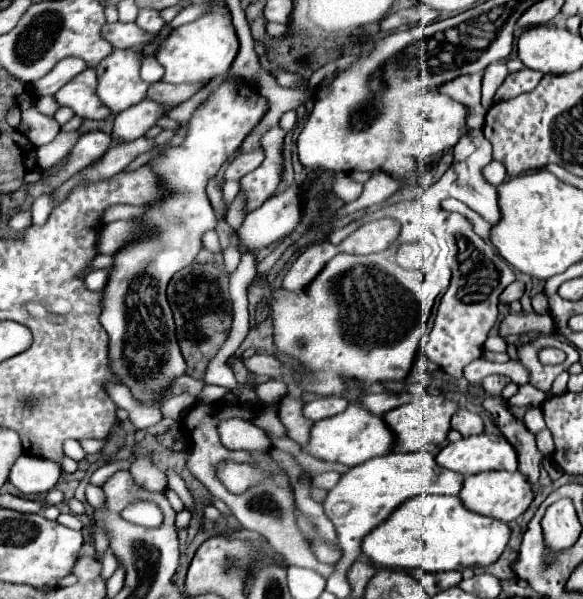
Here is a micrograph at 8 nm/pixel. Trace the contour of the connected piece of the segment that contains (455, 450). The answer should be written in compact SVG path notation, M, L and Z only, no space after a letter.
M476 434L448 444L436 456L438 466L470 476L486 470L518 470L516 450L504 436Z

